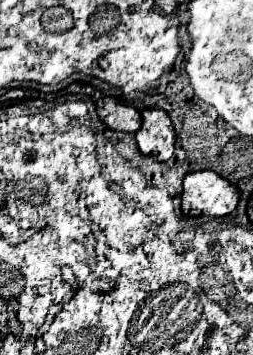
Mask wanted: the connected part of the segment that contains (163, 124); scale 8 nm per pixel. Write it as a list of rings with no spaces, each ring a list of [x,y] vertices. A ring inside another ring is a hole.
[[[144,109],[142,127],[136,131],[136,143],[142,155],[150,155],[156,161],[168,161],[174,153],[174,129],[162,109]]]

